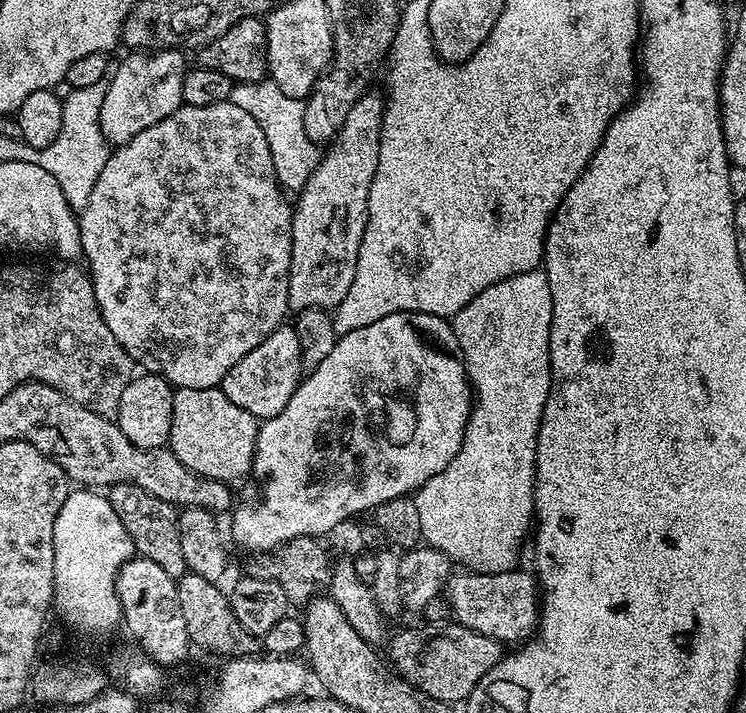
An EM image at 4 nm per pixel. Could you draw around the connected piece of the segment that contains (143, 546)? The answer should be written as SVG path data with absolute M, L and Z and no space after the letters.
M114 484L106 492L110 506L114 506L114 514L122 518L122 526L126 526L126 534L130 534L133 549L143 559L154 562L163 572L170 574L174 581L180 579L188 571L186 557L182 554L182 542L178 538L178 509L175 504L162 498L154 498L137 484Z

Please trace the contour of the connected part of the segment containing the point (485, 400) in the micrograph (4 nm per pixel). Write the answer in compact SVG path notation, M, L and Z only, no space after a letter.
M537 270L535 272L527 272L526 274L514 274L510 278L506 278L502 282L498 282L494 286L490 286L486 290L482 290L482 294L478 294L470 303L466 306L462 306L462 310L458 310L455 316L450 320L452 326L452 336L454 340L460 343L460 349L458 349L459 355L462 357L466 371L468 373L468 383L472 385L474 389L474 403L472 405L472 414L468 418L468 425L464 431L464 441L462 446L458 450L458 454L454 454L454 458L450 458L450 462L446 466L446 470L442 470L438 474L434 474L434 478L430 478L422 487L416 489L414 493L414 499L418 506L418 522L422 522L422 530L420 531L421 537L426 541L427 547L436 548L441 552L443 556L448 557L449 561L455 562L456 560L460 564L465 564L465 569L472 572L511 572L517 567L516 559L520 556L520 543L524 540L524 535L529 535L530 525L534 520L534 490L536 489L536 447L538 446L538 430L540 429L540 423L542 422L542 414L544 413L544 407L546 406L546 398L550 394L552 389L552 363L550 362L550 326L552 325L552 295L550 294L550 282L548 276L543 270Z

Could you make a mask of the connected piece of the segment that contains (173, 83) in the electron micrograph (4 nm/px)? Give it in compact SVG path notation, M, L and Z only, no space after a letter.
M136 50L128 54L128 57L117 68L115 65L107 81L106 98L102 98L102 110L100 111L102 134L108 140L109 145L119 146L130 142L134 134L142 134L142 130L150 130L154 122L162 122L162 118L174 114L174 110L182 107L184 104L182 82L186 71L184 56L185 53L180 50Z

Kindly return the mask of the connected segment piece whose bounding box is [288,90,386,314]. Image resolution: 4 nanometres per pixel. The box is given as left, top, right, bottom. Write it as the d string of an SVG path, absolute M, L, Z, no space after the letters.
M376 90L365 92L358 102L354 102L350 114L346 114L346 122L342 126L339 135L336 136L334 143L321 155L320 163L303 189L298 192L300 201L295 201L292 214L292 253L290 254L290 270L288 271L288 307L293 313L310 310L311 308L323 308L325 310L334 310L346 298L346 290L350 290L350 282L354 282L354 270L358 266L358 250L362 246L362 234L366 230L368 221L368 195L370 194L370 182L374 182L374 170L378 170L378 146L382 138L382 122L384 121L385 97L376 93Z

